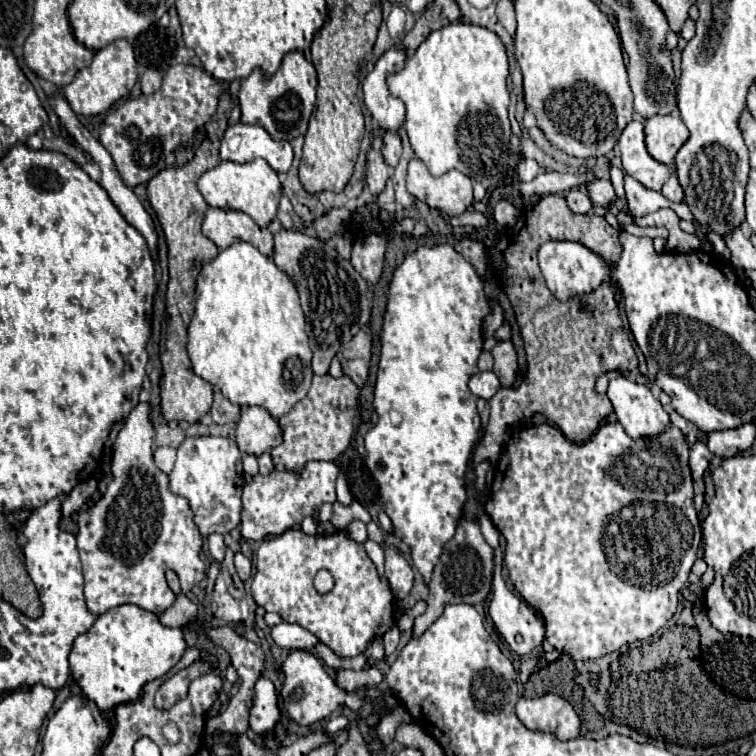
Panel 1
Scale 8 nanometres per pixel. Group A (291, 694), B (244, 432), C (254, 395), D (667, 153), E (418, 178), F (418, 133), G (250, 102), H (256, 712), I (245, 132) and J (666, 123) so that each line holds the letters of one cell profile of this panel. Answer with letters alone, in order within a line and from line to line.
A
B
C
D J
E
F
G
H
I

